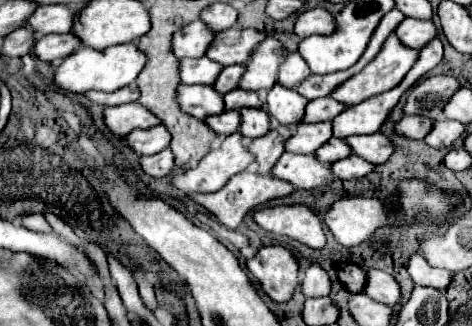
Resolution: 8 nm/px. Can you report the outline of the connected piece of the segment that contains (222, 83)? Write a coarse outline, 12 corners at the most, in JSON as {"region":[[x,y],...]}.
{"region":[[226,66],[212,88],[220,94],[234,90],[244,66]]}

